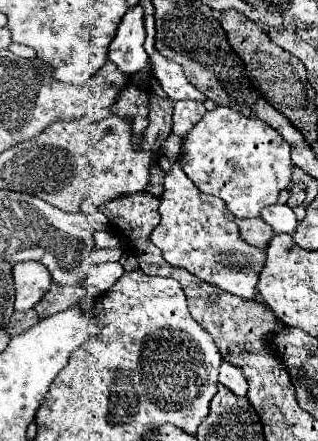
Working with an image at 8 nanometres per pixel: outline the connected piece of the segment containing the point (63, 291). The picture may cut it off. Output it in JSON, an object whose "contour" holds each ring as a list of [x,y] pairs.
{"contour":[[[53,283],[49,293],[43,297],[43,301],[35,309],[39,317],[47,317],[77,305],[83,297],[85,297],[85,291],[81,287],[61,287]]]}

